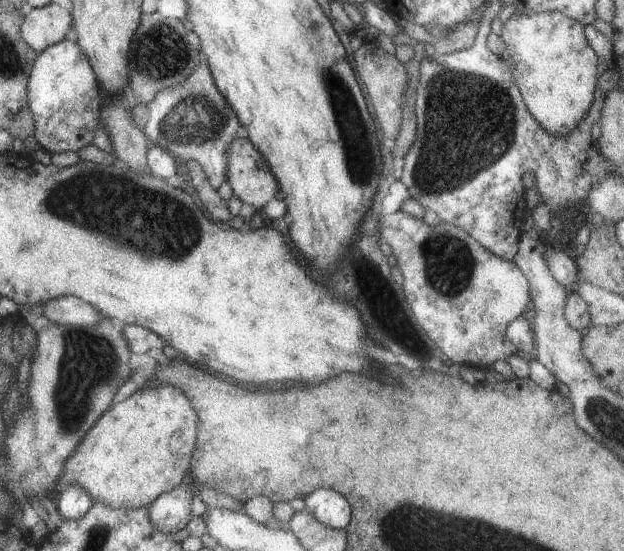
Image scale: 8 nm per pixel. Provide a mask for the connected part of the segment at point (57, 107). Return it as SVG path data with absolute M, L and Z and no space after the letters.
M60 41L50 45L38 54L32 69L28 75L26 85L26 96L28 99L28 109L32 115L34 131L32 136L48 154L63 153L66 151L78 152L82 147L90 145L94 139L96 129L100 127L101 116L101 89L99 88L96 75L88 63L86 55L80 51L76 41Z

